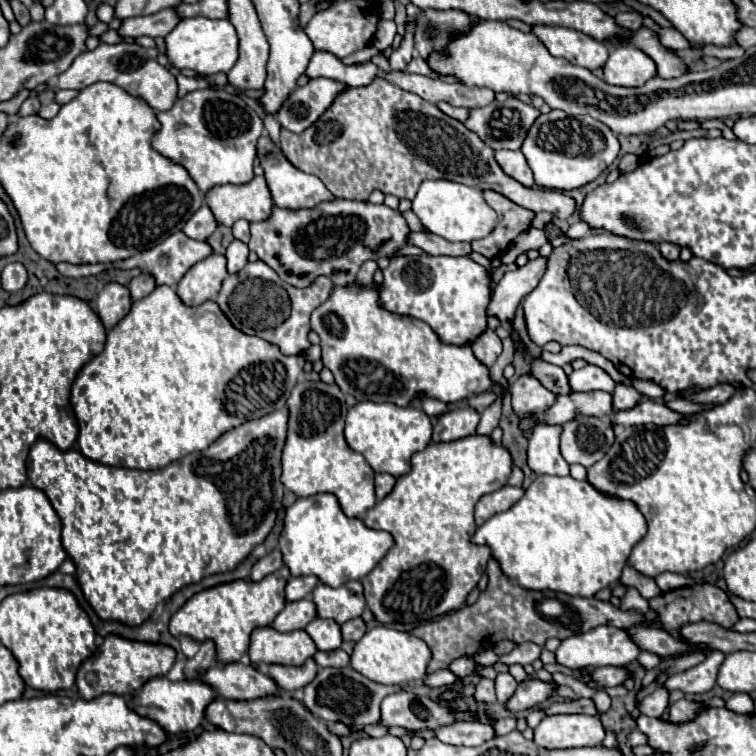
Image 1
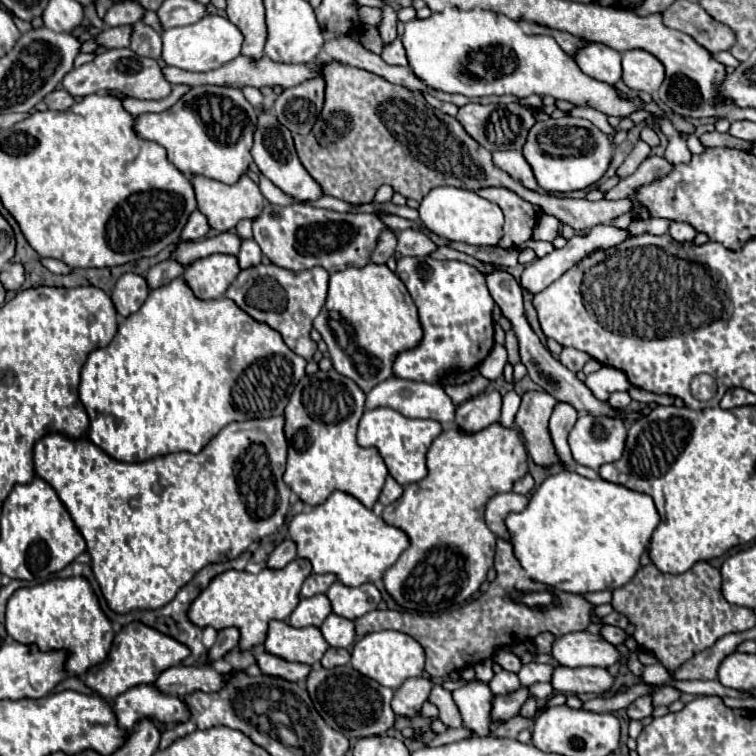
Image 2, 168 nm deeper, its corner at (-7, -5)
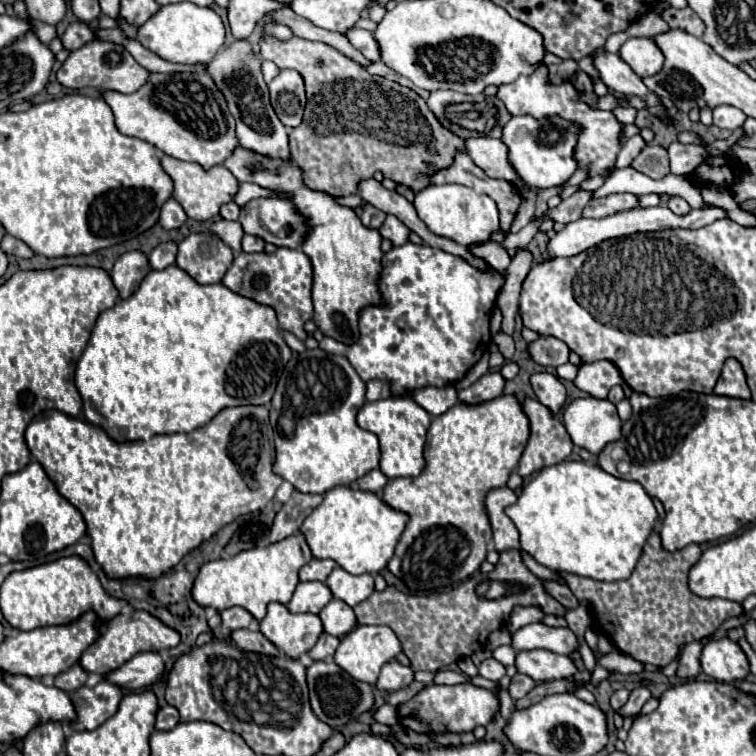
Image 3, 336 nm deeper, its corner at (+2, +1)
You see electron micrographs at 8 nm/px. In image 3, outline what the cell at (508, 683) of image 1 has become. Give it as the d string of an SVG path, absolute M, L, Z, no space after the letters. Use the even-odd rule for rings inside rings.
M491 657L491 659L485 659L479 665L479 675L485 677L485 679L489 679L489 681L499 681L505 675L505 667Z

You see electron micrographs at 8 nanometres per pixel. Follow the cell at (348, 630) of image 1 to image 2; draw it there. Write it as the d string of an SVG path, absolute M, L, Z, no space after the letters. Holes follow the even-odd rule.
M498 539L494 567L498 575L490 583L488 591L476 595L472 601L466 601L462 607L454 611L446 611L442 615L418 615L410 611L376 609L354 621L356 633L358 637L364 637L374 631L394 629L414 637L424 647L426 673L432 679L444 679L456 669L476 665L482 659L490 659L502 645L516 645L516 643L522 643L524 639L532 641L542 631L550 631L556 637L562 637L572 631L586 631L586 627L590 625L590 615L594 607L580 595L562 593L560 589L550 589L548 585L530 581L530 577L526 577L526 571L522 569L522 565L518 565L518 559L514 557L512 545L504 539ZM540 591L550 591L554 595L554 603L546 607L538 607L538 605L528 607L522 601L522 595L540 593Z

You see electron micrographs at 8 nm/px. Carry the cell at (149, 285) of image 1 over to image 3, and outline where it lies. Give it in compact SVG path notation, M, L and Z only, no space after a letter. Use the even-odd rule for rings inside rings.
M161 243L151 251L149 265L151 265L151 269L165 269L169 265L175 265L175 257L177 257L177 245Z

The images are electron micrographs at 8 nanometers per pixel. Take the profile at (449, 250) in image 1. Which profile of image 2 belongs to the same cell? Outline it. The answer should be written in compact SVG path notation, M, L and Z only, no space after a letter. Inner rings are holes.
M398 231L398 247L396 247L396 259L402 259L406 255L430 255L432 251L436 251L436 245L430 241L430 237L426 237L420 231Z

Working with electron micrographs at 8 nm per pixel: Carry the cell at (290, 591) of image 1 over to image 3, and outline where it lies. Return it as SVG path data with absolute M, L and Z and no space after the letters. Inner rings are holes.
M311 559L299 571L299 581L325 581L337 563L331 559Z

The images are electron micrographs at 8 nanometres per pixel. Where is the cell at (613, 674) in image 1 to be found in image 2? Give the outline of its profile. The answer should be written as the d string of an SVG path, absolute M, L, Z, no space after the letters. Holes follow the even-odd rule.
M554 667L552 687L560 693L604 693L612 687L614 677L600 667Z

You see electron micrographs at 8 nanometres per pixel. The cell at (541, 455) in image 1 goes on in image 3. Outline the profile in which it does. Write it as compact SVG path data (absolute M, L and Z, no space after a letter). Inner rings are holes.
M535 373L531 377L531 385L537 399L551 411L553 417L557 417L561 407L565 405L565 387L561 385L561 381L549 373Z

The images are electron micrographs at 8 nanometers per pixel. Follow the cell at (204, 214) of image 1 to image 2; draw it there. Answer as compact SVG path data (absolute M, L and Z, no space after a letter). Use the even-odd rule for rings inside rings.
M194 211L194 213L190 215L190 221L184 225L180 239L182 239L182 241L202 239L202 237L208 233L208 229L210 229L210 227L208 227L206 217L204 217L200 211Z

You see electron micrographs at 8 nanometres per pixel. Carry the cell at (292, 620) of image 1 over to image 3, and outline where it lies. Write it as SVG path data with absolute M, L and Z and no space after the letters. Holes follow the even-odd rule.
M299 583L287 609L291 613L319 613L331 599L333 595L325 583Z

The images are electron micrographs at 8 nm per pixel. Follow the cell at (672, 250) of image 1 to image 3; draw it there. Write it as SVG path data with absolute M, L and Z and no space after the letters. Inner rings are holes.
M671 197L669 203L667 203L667 207L669 207L675 215L679 215L679 217L683 217L683 215L687 215L687 213L691 211L691 207L687 205L687 201L681 199L681 197Z

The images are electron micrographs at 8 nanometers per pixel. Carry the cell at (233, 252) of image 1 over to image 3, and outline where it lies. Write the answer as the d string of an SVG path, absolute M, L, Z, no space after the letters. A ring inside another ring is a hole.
M253 235L243 237L243 251L245 253L259 253L259 251L263 251L263 247L265 247L263 239L257 239Z

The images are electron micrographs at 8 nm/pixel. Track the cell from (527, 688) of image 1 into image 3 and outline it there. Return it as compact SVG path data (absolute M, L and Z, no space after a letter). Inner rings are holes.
M433 683L427 689L419 691L411 701L397 707L399 723L417 733L473 731L477 725L487 725L497 711L499 711L497 693L475 687L473 683L465 683L465 685L457 685L457 687L441 687L441 685Z

